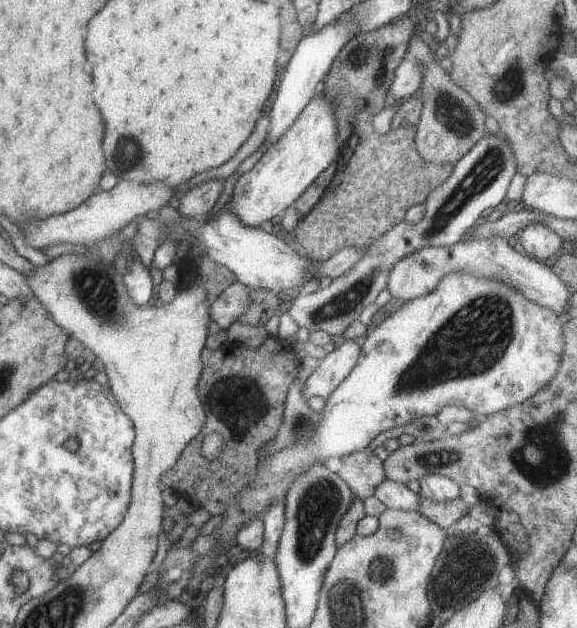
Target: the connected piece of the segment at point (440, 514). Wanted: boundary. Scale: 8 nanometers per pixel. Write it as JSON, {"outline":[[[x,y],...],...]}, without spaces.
{"outline":[[[421,494],[419,496],[418,511],[443,530],[450,530],[469,510],[468,504],[461,497],[445,502],[435,502]]]}

